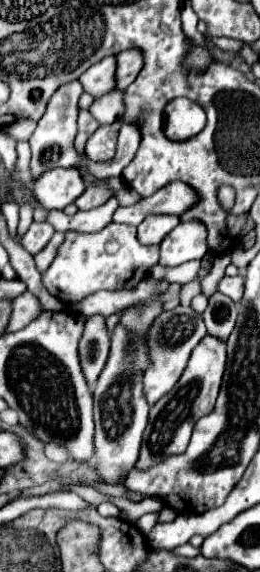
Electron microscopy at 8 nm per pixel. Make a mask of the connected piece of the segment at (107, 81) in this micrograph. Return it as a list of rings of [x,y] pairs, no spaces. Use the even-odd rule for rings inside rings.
[[[105,57],[99,63],[91,65],[79,77],[84,91],[87,91],[89,95],[93,95],[95,99],[109,93],[115,87],[115,69],[117,69],[115,57]]]

